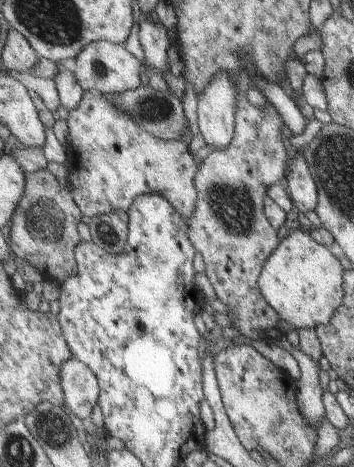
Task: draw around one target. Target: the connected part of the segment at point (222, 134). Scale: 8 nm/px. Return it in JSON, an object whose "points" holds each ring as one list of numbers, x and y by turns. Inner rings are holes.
{"points":[[218,69,195,94,196,128,211,152,225,147,232,138,237,109,235,82,226,71]]}

